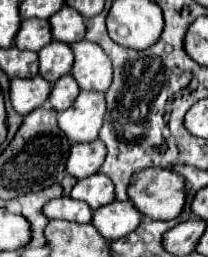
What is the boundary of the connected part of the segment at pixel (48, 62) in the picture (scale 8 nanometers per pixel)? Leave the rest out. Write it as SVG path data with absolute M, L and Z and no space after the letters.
M51 42L45 48L39 50L39 76L43 76L47 82L55 82L61 76L69 72L73 66L73 52L69 52L67 44Z

